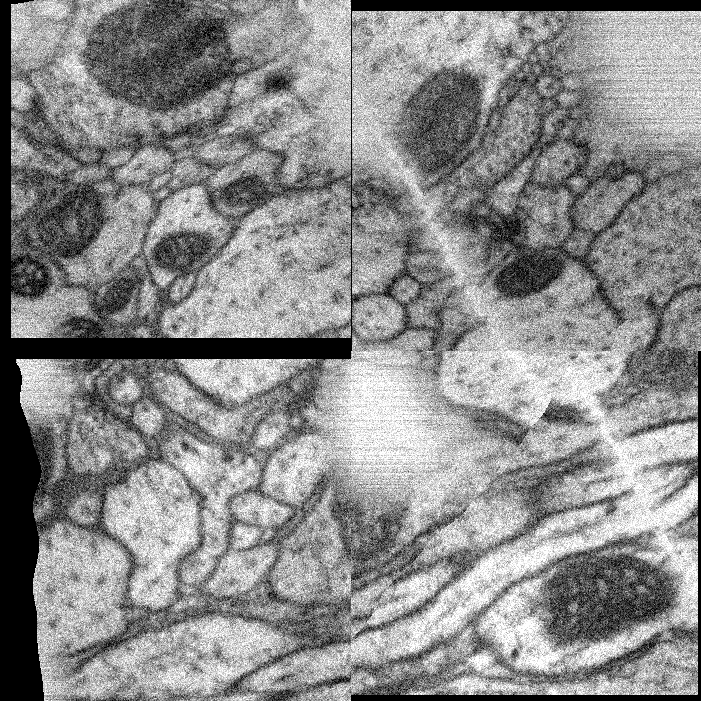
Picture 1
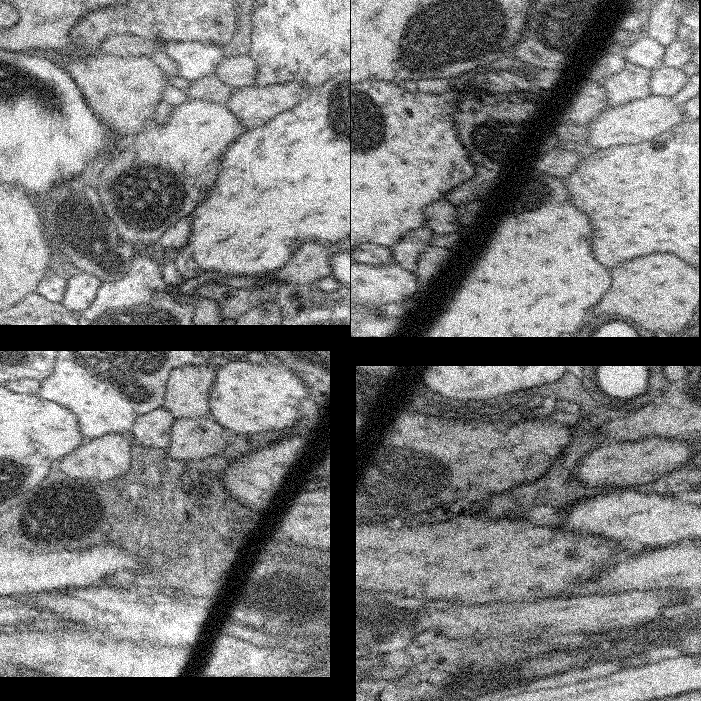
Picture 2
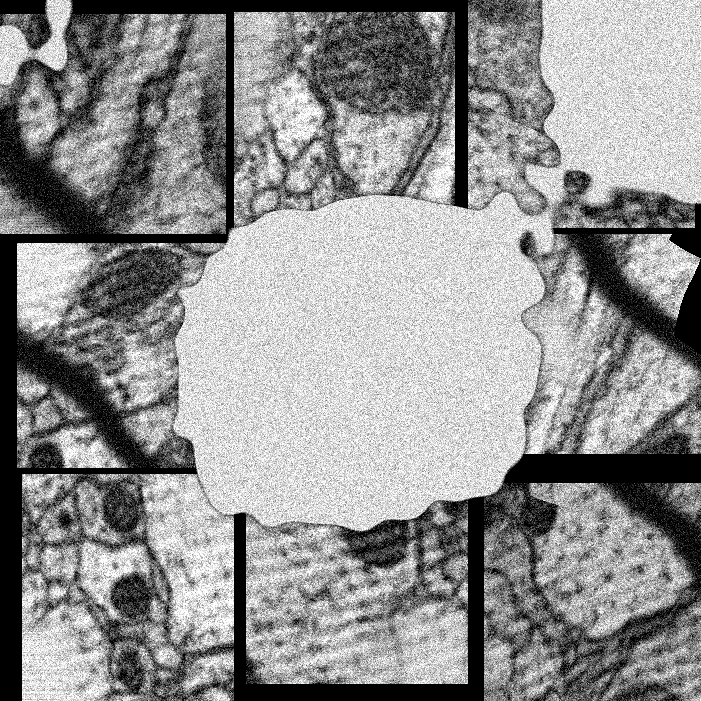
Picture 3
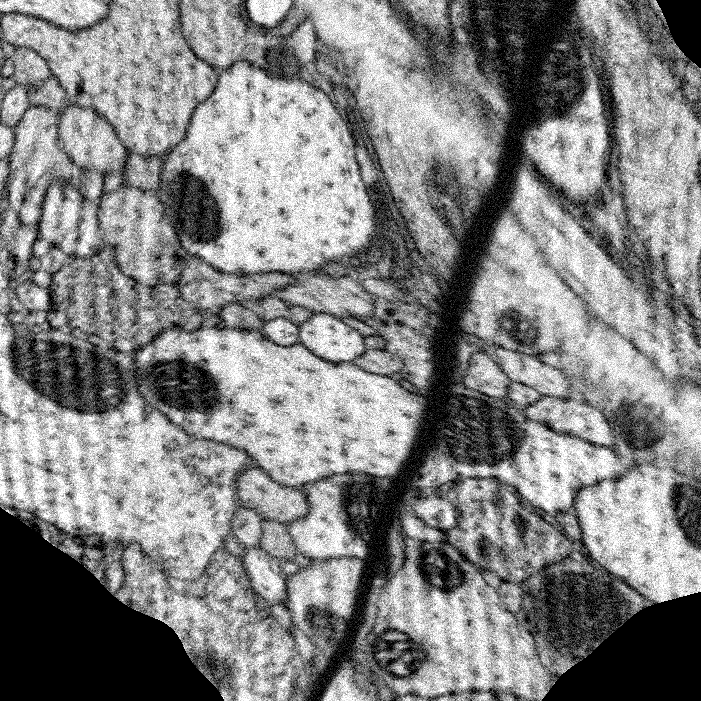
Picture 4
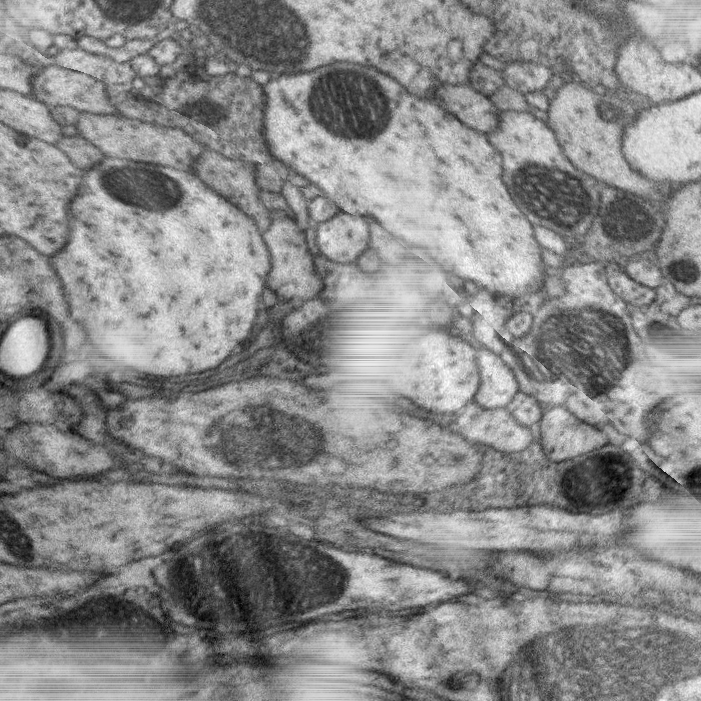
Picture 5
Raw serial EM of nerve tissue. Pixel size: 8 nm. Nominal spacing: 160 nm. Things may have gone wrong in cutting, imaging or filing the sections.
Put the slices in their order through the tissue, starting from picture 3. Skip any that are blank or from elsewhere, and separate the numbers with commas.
3, 1, 4, 5, 2

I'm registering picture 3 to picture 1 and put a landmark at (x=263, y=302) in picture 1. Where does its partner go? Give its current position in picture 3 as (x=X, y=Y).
(x=222, y=527)

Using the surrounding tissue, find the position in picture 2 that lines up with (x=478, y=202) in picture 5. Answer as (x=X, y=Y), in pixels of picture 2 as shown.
(x=219, y=214)

